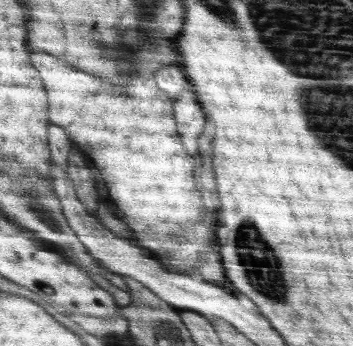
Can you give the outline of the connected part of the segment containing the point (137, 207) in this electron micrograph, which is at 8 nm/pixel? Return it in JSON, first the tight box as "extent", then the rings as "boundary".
{"extent":[30,45,226,287],"boundary":[[[32,45],[30,49],[50,91],[52,119],[70,131],[74,147],[88,159],[98,177],[102,199],[108,199],[116,215],[138,233],[142,247],[152,249],[162,265],[172,265],[166,269],[180,274],[196,269],[202,273],[200,279],[224,287],[226,277],[218,251],[208,245],[214,233],[214,215],[204,215],[192,177],[194,159],[186,155],[176,131],[174,101],[150,79],[136,77],[132,87],[116,87]]]}

